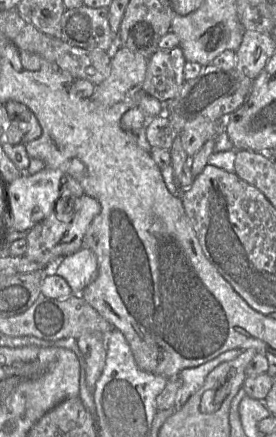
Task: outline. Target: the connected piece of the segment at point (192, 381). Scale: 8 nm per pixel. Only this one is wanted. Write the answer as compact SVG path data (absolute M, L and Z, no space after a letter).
M240 349L228 350L204 364L182 370L177 376L177 378L182 381L182 385L176 396L178 408L185 404L188 399L202 387L207 375L215 367L223 362L235 359L241 353L241 351L242 350Z

